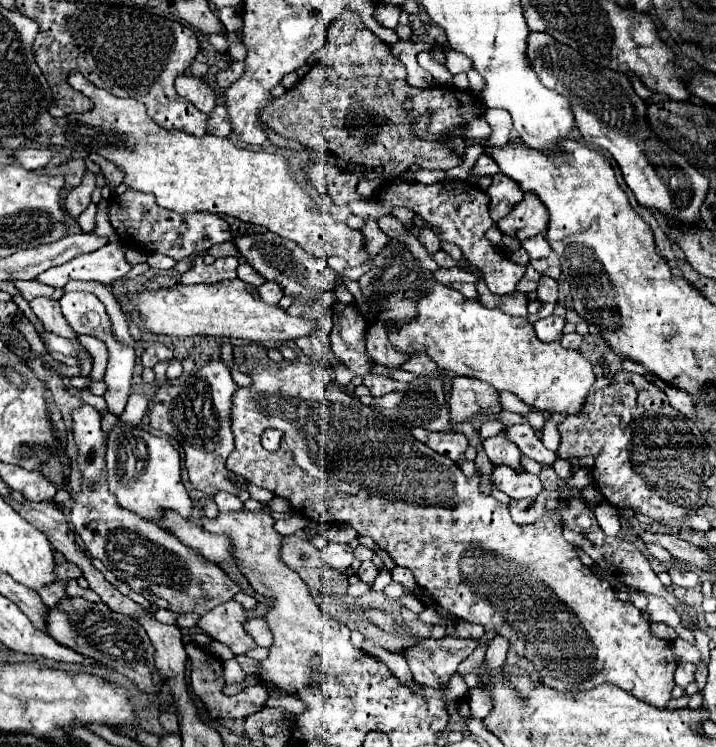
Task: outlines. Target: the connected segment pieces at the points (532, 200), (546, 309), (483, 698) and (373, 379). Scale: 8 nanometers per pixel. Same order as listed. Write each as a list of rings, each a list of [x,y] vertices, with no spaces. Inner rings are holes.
[[[532,192],[524,194],[524,200],[508,214],[508,218],[500,220],[498,228],[506,236],[516,236],[520,242],[542,234],[548,228],[548,212]]]
[[[544,276],[544,278],[540,278],[536,292],[538,292],[538,298],[544,302],[544,306],[538,312],[538,318],[546,318],[556,308],[556,302],[558,302],[558,284],[556,284],[556,280]]]
[[[470,688],[468,690],[468,704],[470,704],[470,712],[474,718],[484,720],[490,710],[492,710],[492,700],[490,700],[490,692],[484,688]]]
[[[374,372],[364,378],[364,386],[370,390],[370,394],[374,398],[380,398],[380,396],[394,392],[394,390],[405,391],[408,385],[408,383],[392,380],[392,378],[386,378],[382,374],[374,374]]]

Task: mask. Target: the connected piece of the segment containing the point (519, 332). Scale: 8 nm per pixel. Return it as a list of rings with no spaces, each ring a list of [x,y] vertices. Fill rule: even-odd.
[[[434,284],[424,290],[416,300],[416,316],[396,328],[394,322],[386,322],[386,332],[398,352],[416,354],[412,344],[424,346],[428,358],[444,372],[488,382],[498,392],[512,392],[524,404],[550,414],[566,416],[580,412],[596,380],[588,360],[576,350],[562,348],[560,342],[540,342],[526,318],[484,308],[478,300],[468,300],[444,284]]]

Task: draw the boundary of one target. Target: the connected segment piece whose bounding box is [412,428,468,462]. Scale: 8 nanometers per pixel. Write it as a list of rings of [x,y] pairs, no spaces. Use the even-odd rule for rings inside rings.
[[[414,428],[412,434],[422,444],[426,444],[432,450],[448,456],[454,462],[458,462],[468,448],[468,438],[460,432],[430,432],[424,428]]]

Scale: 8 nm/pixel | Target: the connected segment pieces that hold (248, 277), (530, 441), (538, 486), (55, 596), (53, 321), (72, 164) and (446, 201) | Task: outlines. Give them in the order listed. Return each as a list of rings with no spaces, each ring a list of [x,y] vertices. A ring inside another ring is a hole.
[[[240,262],[240,266],[238,266],[238,278],[242,280],[242,282],[246,282],[246,284],[254,284],[254,286],[262,286],[266,280],[248,264],[248,262]]]
[[[528,422],[526,424],[516,424],[516,426],[508,426],[506,438],[512,440],[522,450],[522,454],[526,454],[528,458],[536,460],[538,464],[552,466],[556,462],[556,454],[544,448],[542,440],[538,438],[538,434],[534,432],[534,428]]]
[[[496,468],[492,478],[494,478],[496,488],[514,500],[534,498],[542,492],[542,482],[538,480],[538,476],[530,472],[518,474],[518,472],[512,472],[512,468]]]
[[[60,580],[60,582],[54,582],[54,584],[46,586],[46,588],[42,588],[40,596],[42,596],[44,604],[52,608],[55,607],[59,602],[62,602],[64,598],[68,598],[68,594],[66,594],[66,584],[68,584],[66,580]]]
[[[34,298],[28,302],[32,312],[36,314],[36,318],[42,322],[42,326],[56,334],[56,336],[62,336],[66,340],[72,340],[72,342],[78,342],[78,336],[76,332],[72,332],[72,328],[68,328],[68,322],[64,320],[62,312],[60,312],[60,304],[54,302],[54,300],[48,300],[48,298]]]
[[[83,158],[69,159],[68,164],[62,164],[52,168],[44,168],[44,172],[48,174],[61,174],[65,178],[65,189],[72,189],[81,183],[82,177],[86,173],[87,168]]]
[[[398,180],[398,182],[390,182],[390,186],[386,186],[386,182],[384,182],[384,186],[380,188],[380,192],[374,196],[374,200],[378,200],[382,206],[388,204],[388,206],[404,206],[404,208],[414,210],[424,222],[428,222],[434,230],[438,230],[438,238],[440,238],[440,240],[444,240],[444,242],[452,242],[452,244],[460,246],[464,258],[484,274],[484,280],[486,280],[486,284],[488,284],[488,288],[490,288],[492,294],[496,294],[496,296],[504,296],[504,294],[516,292],[516,284],[518,284],[520,278],[524,276],[524,268],[522,268],[520,264],[510,262],[502,252],[494,250],[494,248],[490,246],[490,242],[484,238],[486,230],[494,224],[492,218],[488,216],[490,197],[487,192],[480,187],[477,188],[472,183],[470,183],[469,186],[469,183],[463,180],[462,182],[454,181],[454,184],[451,182],[451,185],[448,186],[450,182],[451,181],[449,180],[446,181],[446,186],[444,186],[444,184],[432,184],[432,186],[426,186],[426,184],[420,184],[420,182],[416,182],[416,180]]]

